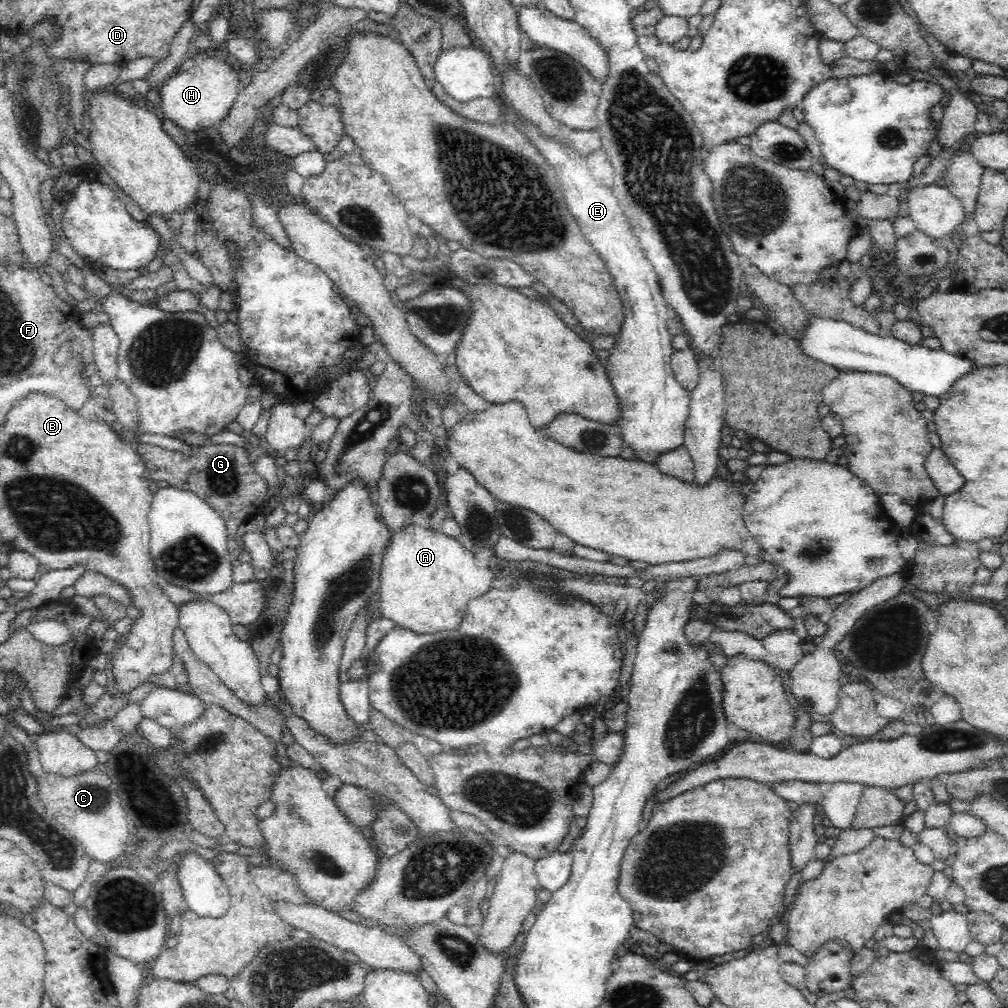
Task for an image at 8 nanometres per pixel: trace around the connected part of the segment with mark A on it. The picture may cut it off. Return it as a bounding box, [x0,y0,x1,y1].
[378,525,495,633]

